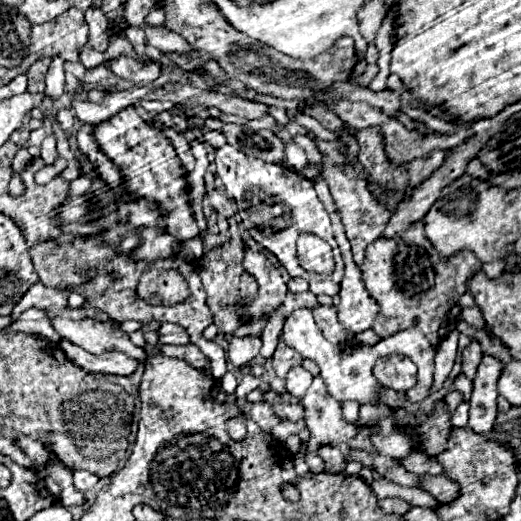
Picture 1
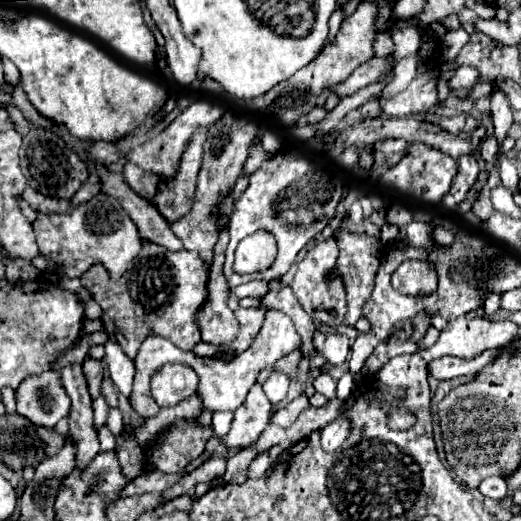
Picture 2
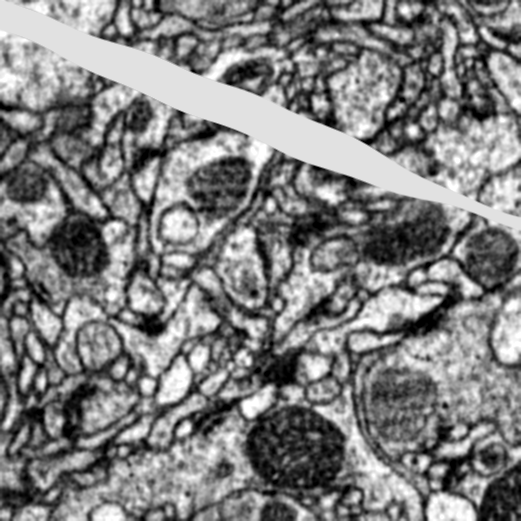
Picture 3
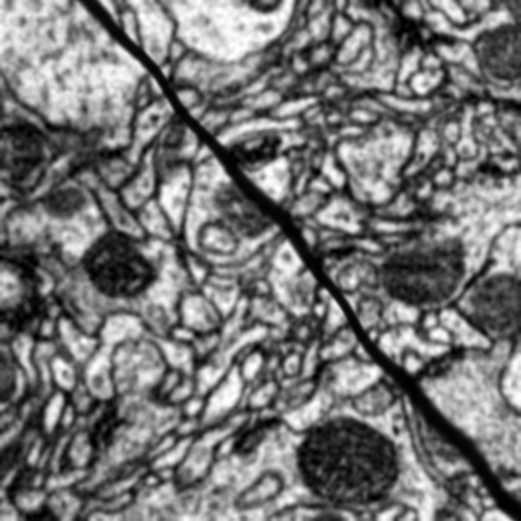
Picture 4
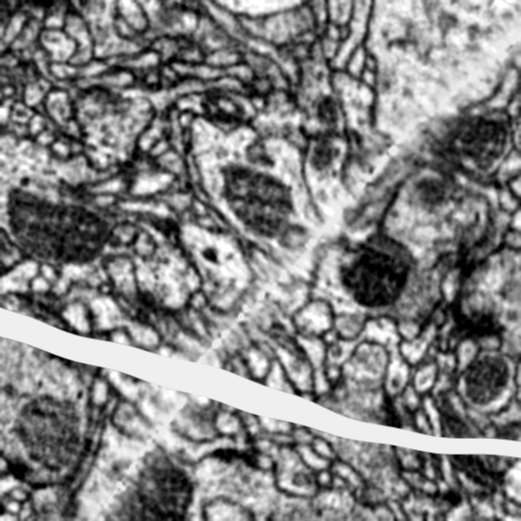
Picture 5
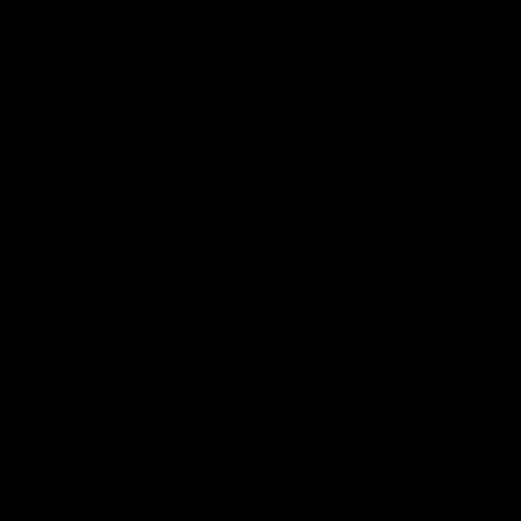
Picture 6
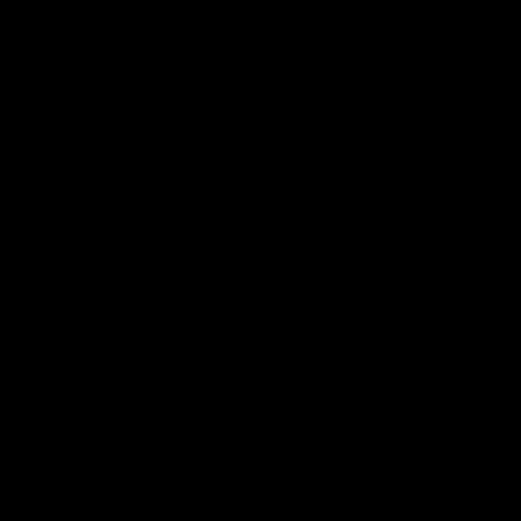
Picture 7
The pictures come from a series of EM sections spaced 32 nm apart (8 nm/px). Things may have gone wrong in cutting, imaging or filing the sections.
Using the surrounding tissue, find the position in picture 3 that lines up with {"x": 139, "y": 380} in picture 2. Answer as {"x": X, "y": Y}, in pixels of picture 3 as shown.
{"x": 65, "y": 336}

